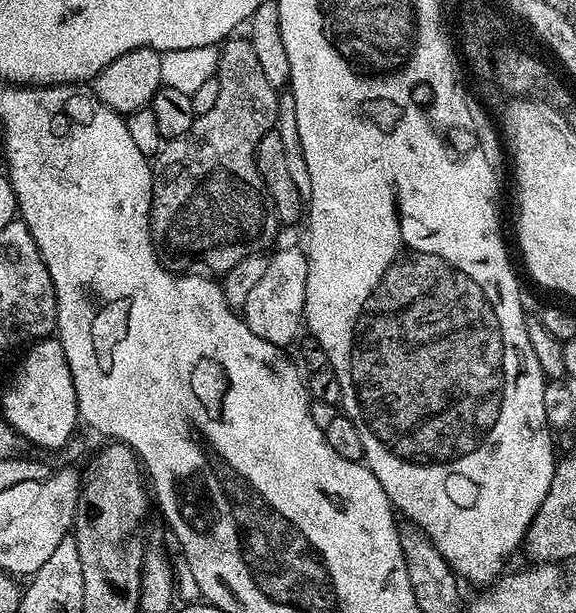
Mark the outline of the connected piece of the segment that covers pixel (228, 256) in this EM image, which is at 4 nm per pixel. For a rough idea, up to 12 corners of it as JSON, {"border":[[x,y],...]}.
{"border":[[251,40],[154,161],[159,252],[223,275],[282,229],[256,166],[281,94]]}

